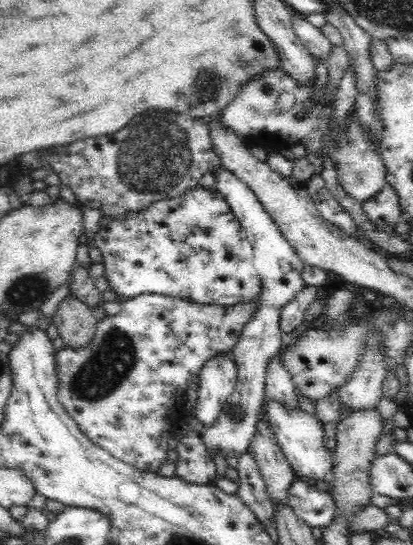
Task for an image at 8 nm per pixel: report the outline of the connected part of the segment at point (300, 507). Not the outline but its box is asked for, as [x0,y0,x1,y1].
[288,478,337,529]

